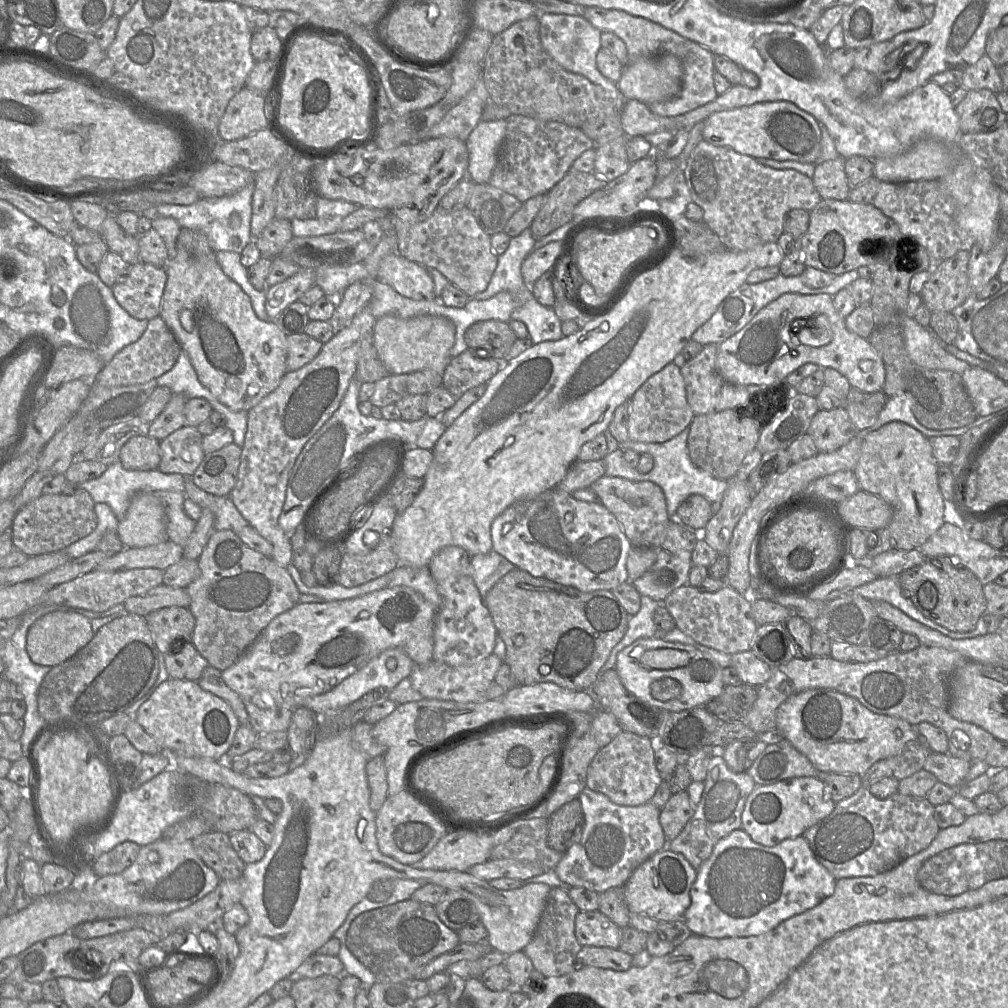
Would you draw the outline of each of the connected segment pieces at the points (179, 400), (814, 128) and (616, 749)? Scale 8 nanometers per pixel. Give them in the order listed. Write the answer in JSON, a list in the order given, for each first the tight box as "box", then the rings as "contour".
[{"box":[146,394,187,441],"contour":[[[173,394],[165,409],[146,427],[146,435],[161,441],[177,429],[184,427],[184,408],[187,400],[185,395]]]},{"box":[702,100,822,164],"contour":[[[779,100],[715,112],[704,121],[702,137],[715,146],[728,147],[753,158],[815,164],[821,152],[822,132],[813,115],[792,102]]]},{"box":[586,731,663,806],"contour":[[[622,731],[595,755],[588,767],[586,787],[606,795],[620,806],[640,806],[648,803],[663,781],[663,775],[655,765],[655,751],[654,740]]]}]

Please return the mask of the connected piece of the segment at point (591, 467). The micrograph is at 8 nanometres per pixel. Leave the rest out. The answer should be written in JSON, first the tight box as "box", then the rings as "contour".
{"box":[557,459,605,494],"contour":[[[603,459],[589,462],[576,461],[557,487],[568,494],[572,494],[576,490],[590,488],[595,481],[604,475],[605,464]]]}

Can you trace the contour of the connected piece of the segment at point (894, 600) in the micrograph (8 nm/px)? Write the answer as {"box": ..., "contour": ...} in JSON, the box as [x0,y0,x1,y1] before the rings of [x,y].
{"box":[853,575,988,639],"contour":[[[898,575],[888,577],[877,577],[875,580],[863,584],[853,590],[853,592],[870,601],[884,601],[901,610],[907,616],[919,623],[942,633],[952,639],[966,639],[977,636],[983,636],[988,633],[985,625],[985,612],[978,619],[975,628],[967,632],[950,631],[929,618],[925,617],[912,603],[911,600],[905,598],[900,589]]]}

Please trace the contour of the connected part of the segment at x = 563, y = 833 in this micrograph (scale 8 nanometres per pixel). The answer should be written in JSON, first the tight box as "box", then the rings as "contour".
{"box":[548,799,584,853],"contour":[[[579,799],[566,803],[549,818],[548,846],[555,851],[565,853],[573,844],[580,841],[584,822]]]}

